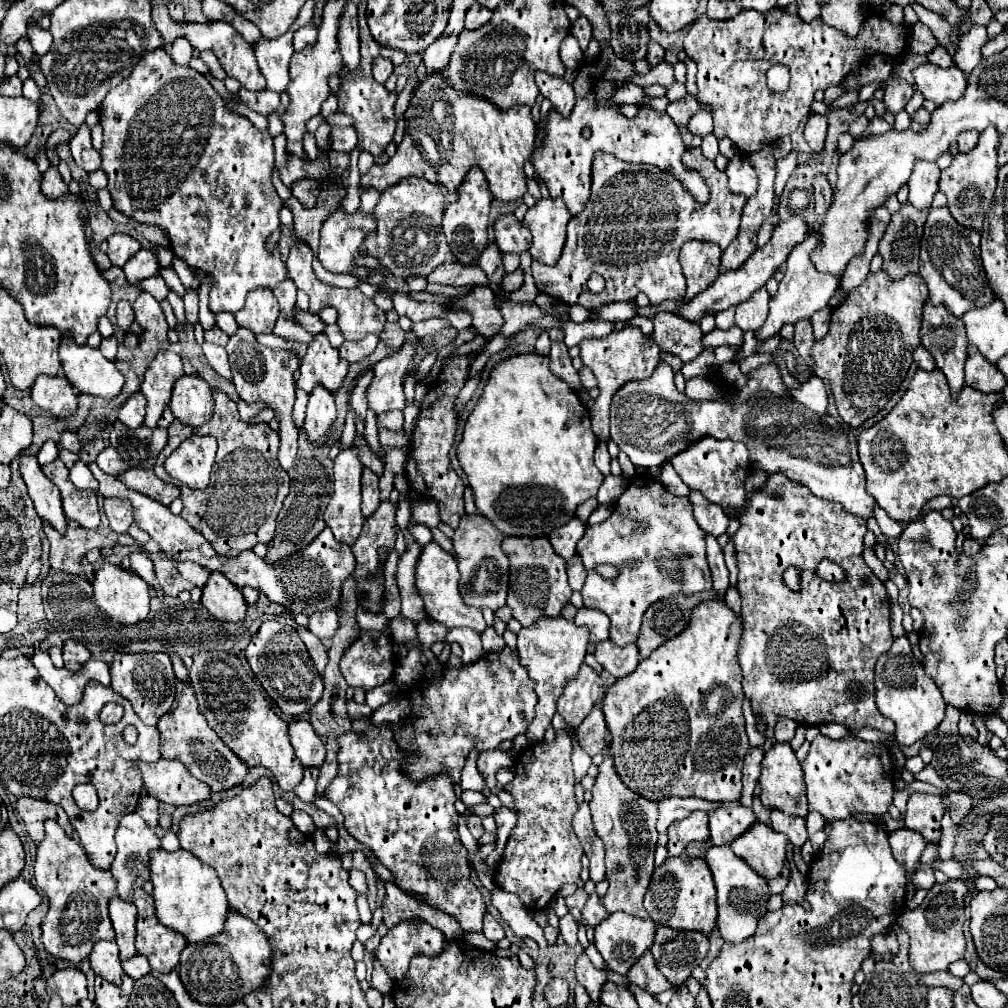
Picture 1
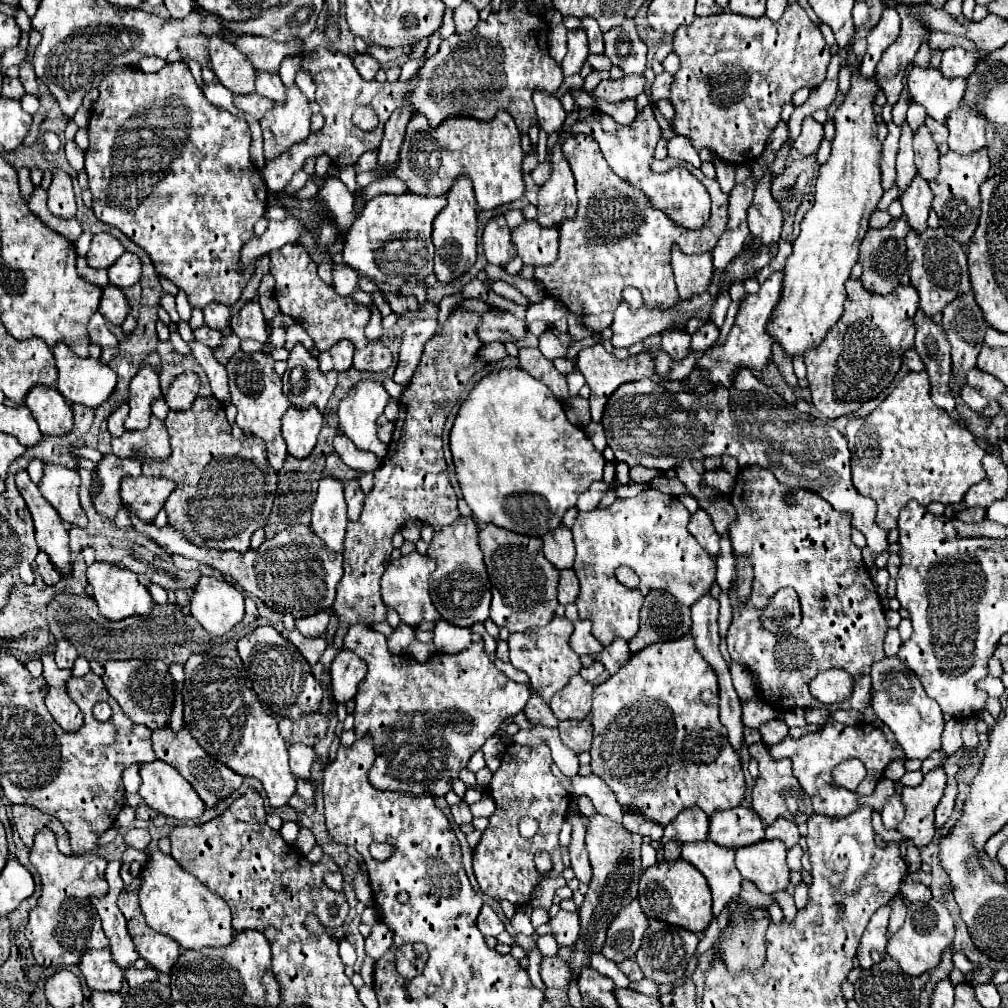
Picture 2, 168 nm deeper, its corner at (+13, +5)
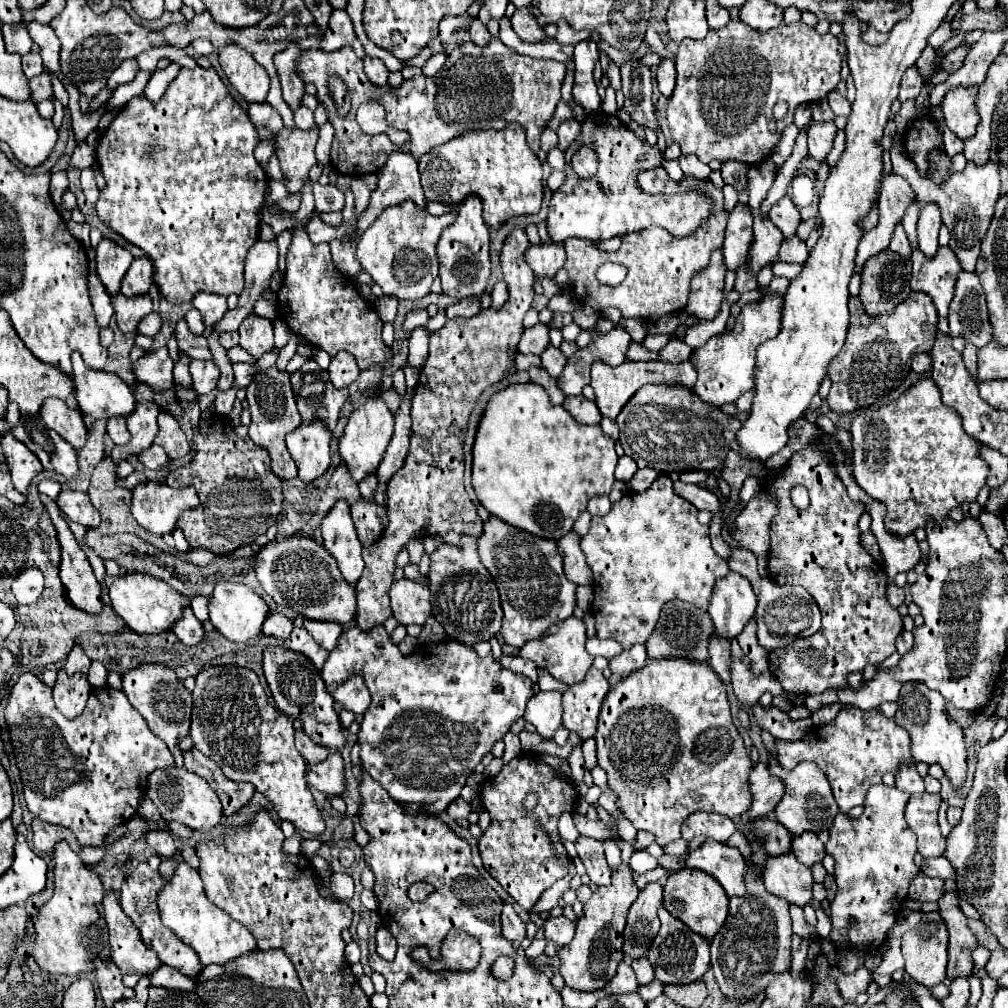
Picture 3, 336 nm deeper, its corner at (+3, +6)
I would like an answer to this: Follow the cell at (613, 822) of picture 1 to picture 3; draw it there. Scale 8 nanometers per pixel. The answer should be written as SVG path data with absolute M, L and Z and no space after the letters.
M622 864L618 872L612 872L612 884L600 886L590 900L584 904L582 916L576 922L576 934L574 940L560 948L560 974L564 976L564 982L576 990L594 992L606 986L622 960L622 932L626 924L626 914L632 902L638 898L638 888L632 882L632 870L630 866Z

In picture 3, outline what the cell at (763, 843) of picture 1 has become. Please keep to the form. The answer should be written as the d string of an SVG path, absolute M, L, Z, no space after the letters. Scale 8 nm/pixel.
M792 852L768 858L764 866L764 884L772 894L800 908L812 900L812 872L808 866L802 866Z

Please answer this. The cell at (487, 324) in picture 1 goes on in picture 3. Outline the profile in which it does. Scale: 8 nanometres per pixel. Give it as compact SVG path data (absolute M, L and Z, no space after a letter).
M536 324L534 328L524 330L522 340L518 344L518 350L522 354L536 354L540 356L548 346L550 346L550 334L548 334L548 326L546 324Z

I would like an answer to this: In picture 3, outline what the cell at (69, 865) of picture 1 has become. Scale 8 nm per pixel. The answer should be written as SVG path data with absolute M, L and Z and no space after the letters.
M66 842L56 846L54 860L54 896L34 918L36 964L46 972L64 976L92 972L96 958L110 956L110 944L106 942L106 920L100 914L100 902L104 898L100 876L90 866L80 862Z

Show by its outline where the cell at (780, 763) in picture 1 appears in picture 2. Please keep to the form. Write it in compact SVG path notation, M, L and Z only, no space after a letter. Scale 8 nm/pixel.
M762 741L750 745L748 751L758 761L758 769L760 769L760 775L752 789L752 809L760 815L760 819L766 825L772 823L776 817L792 819L798 825L806 823L814 811L812 811L812 803L810 803L808 795L804 793L804 789L796 783L796 777L792 775L792 761L790 759L774 759L770 755L768 745Z

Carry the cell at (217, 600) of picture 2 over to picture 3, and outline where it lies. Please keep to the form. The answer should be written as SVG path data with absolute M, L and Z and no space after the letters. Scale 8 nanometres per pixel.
M218 582L210 598L210 622L222 636L226 636L232 642L248 642L250 638L258 636L262 632L262 624L268 618L268 614L270 614L268 604L246 584Z

